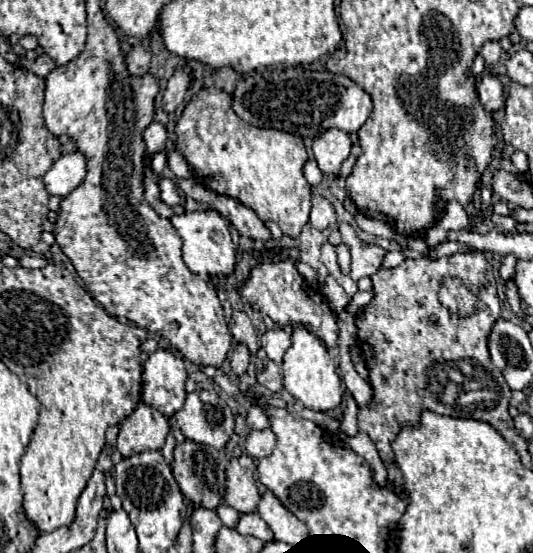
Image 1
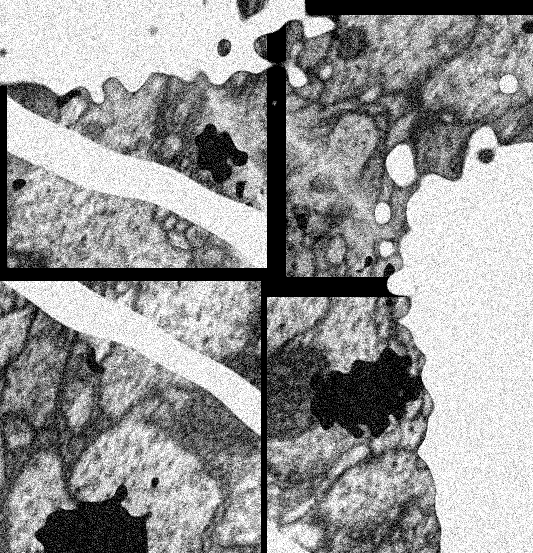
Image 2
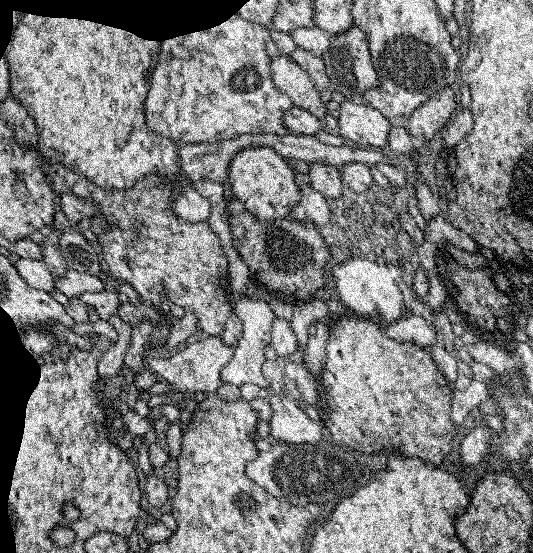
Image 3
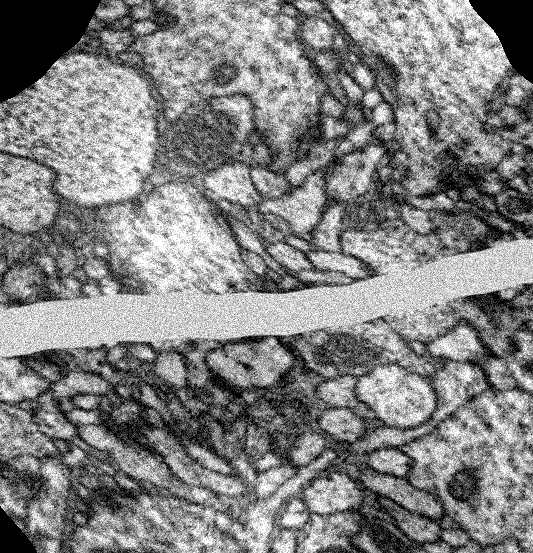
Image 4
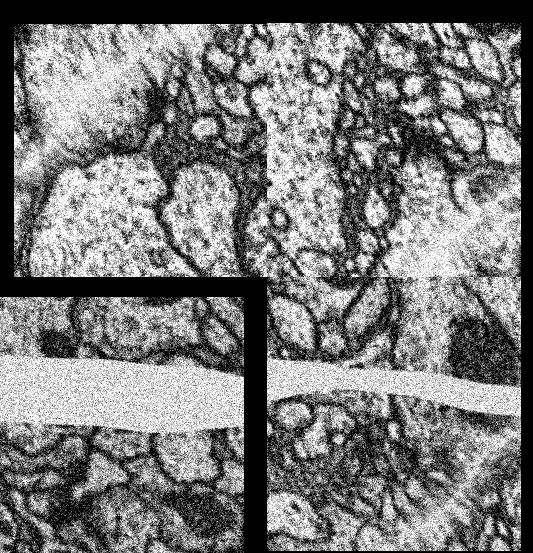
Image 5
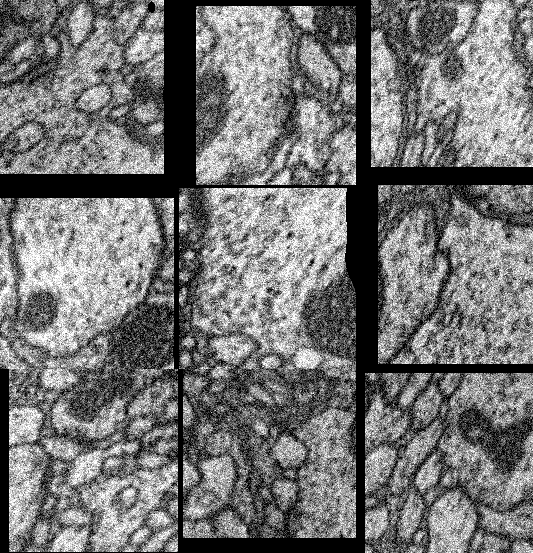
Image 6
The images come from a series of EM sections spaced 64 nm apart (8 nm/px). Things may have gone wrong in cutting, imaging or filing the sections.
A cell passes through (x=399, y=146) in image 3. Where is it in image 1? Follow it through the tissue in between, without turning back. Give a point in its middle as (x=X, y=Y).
(x=162, y=387)

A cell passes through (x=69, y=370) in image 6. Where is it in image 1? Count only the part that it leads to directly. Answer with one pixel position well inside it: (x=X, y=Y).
(x=274, y=341)

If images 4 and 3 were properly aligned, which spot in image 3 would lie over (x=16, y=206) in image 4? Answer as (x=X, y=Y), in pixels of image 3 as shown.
(x=506, y=501)

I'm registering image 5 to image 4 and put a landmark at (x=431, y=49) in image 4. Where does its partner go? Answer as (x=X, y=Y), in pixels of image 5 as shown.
(x=269, y=148)

